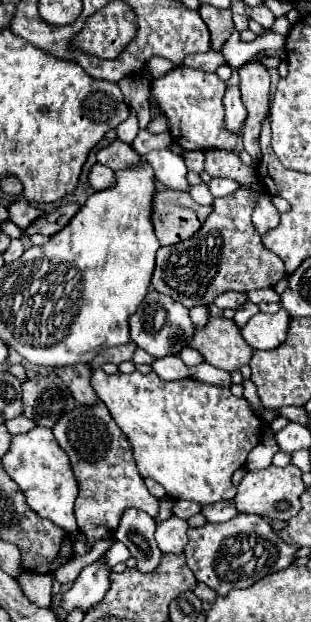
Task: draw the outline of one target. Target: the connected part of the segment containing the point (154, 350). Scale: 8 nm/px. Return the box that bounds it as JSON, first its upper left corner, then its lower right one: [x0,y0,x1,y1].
[128,289,194,357]

